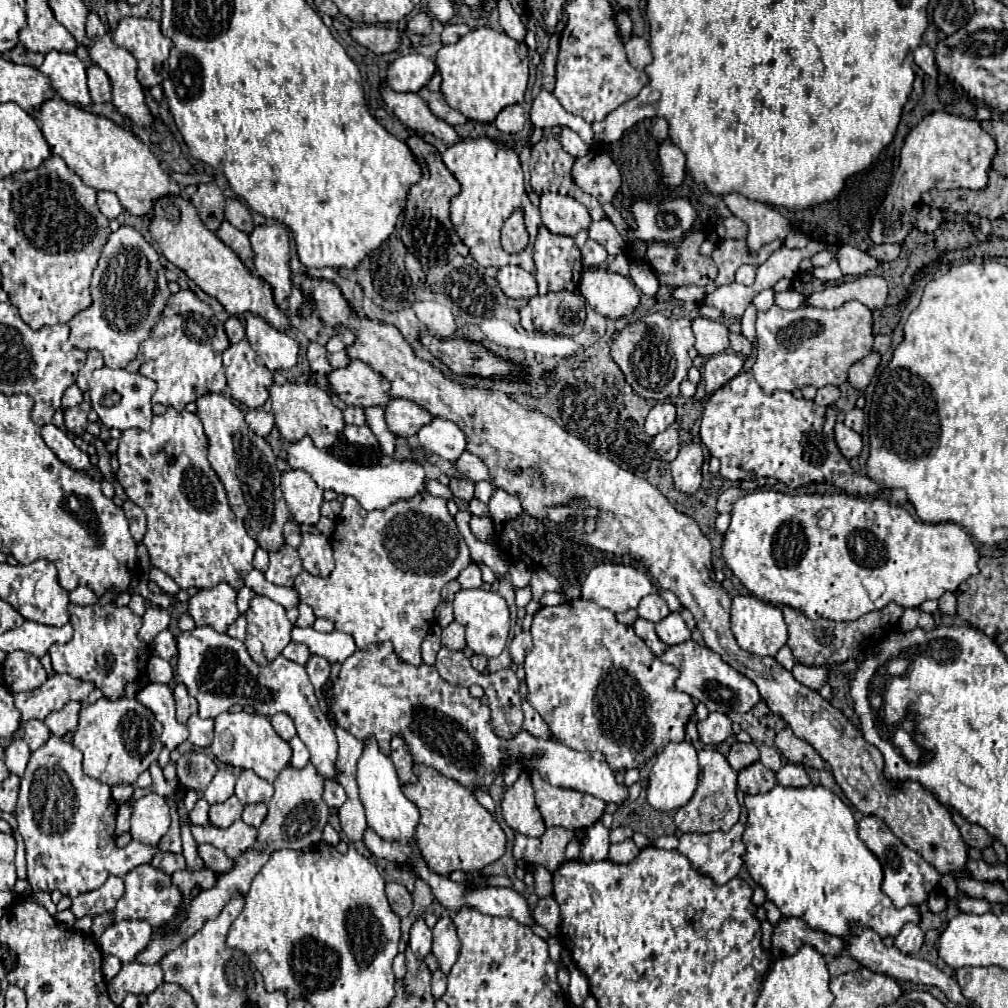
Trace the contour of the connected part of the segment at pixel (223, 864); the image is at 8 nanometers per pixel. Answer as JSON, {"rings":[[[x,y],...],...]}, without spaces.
{"rings":[[[199,845],[199,855],[205,861],[205,867],[209,867],[211,871],[217,871],[217,873],[229,871],[233,865],[233,859],[229,859],[223,851],[219,851],[213,845]]]}

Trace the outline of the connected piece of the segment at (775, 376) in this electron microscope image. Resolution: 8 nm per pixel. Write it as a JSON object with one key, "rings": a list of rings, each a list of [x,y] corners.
{"rings":[[[847,301],[843,307],[839,309],[833,309],[833,311],[827,311],[827,309],[795,309],[793,311],[781,309],[777,305],[773,305],[767,313],[759,313],[756,319],[756,334],[757,334],[757,361],[753,365],[753,377],[757,379],[757,383],[761,385],[761,389],[771,395],[773,391],[777,389],[783,389],[783,391],[795,391],[795,389],[801,389],[805,385],[813,385],[813,387],[825,387],[825,385],[843,385],[847,381],[847,369],[857,363],[859,359],[867,357],[871,353],[871,347],[873,347],[873,315],[871,315],[871,309],[865,307],[861,301]]]}

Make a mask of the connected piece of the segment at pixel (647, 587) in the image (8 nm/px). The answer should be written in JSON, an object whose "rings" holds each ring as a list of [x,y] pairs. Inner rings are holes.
{"rings":[[[613,563],[593,567],[581,587],[583,599],[595,601],[613,613],[635,609],[639,599],[649,593],[653,593],[653,585],[647,573]]]}

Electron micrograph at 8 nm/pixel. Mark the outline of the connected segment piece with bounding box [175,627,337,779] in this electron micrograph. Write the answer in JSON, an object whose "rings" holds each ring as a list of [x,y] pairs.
{"rings":[[[195,627],[183,631],[177,637],[177,679],[187,687],[187,691],[199,703],[199,715],[203,719],[217,717],[229,711],[233,705],[251,705],[259,715],[273,717],[275,713],[287,713],[295,727],[299,739],[307,745],[311,753],[311,763],[317,773],[325,779],[337,777],[337,739],[327,717],[319,709],[315,689],[303,665],[279,655],[273,663],[261,667],[257,665],[243,641],[229,637],[227,633],[217,633],[211,627]]]}

